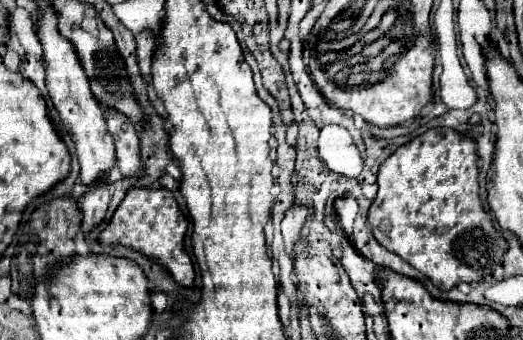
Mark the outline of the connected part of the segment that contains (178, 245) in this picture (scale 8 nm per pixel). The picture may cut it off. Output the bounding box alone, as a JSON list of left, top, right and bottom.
[100,187,194,287]

